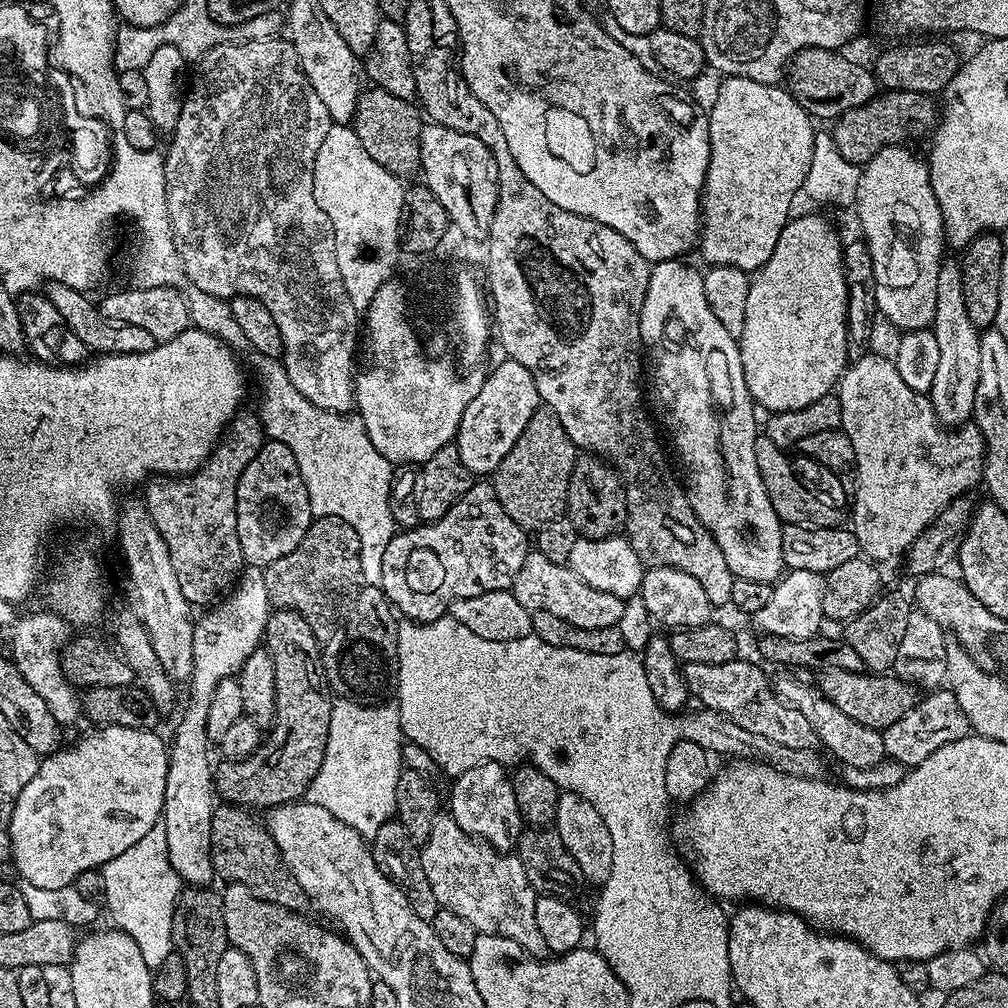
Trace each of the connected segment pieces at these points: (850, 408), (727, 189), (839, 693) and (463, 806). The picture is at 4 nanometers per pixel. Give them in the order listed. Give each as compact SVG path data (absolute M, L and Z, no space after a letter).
M860 356L851 361L845 368L843 376L840 377L838 385L838 395L842 402L842 422L840 428L850 438L850 442L854 446L854 458L856 459L856 467L854 469L854 489L856 488L856 497L852 500L852 512L850 508L850 530L858 538L861 553L867 559L873 562L881 562L880 560L888 560L891 556L899 557L907 552L908 547L914 542L914 538L918 538L920 532L925 532L933 518L943 510L954 497L963 496L975 484L979 485L984 479L984 439L978 430L975 422L969 422L953 427L949 430L941 425L940 420L932 411L932 401L927 395L910 390L910 386L906 386L906 382L902 382L902 374L898 374L895 363L891 359L888 360L884 356Z
M725 76L719 81L720 89L716 92L716 101L712 104L712 109L706 112L708 117L708 137L710 138L710 162L706 170L704 179L704 195L700 202L700 239L698 241L698 252L701 252L712 266L730 266L743 272L755 273L774 254L774 246L778 246L778 234L782 230L790 217L793 215L792 203L796 200L796 195L801 195L804 187L804 179L810 170L810 162L814 158L814 142L816 141L817 129L814 125L813 117L809 116L808 111L792 97L791 91L774 84L763 84L754 82L750 78L741 76Z
M821 668L815 673L815 687L821 694L846 718L854 718L864 728L889 728L894 722L902 718L902 714L909 712L916 705L918 688L915 684L901 679L895 674L873 674L867 670L851 672L850 670L838 670L837 668Z
M485 760L483 764L466 770L451 781L452 797L447 797L446 808L452 820L462 826L462 830L479 836L481 840L501 850L513 847L513 834L519 833L525 827L526 821L520 815L520 807L516 801L516 791L512 785L512 777L505 765Z

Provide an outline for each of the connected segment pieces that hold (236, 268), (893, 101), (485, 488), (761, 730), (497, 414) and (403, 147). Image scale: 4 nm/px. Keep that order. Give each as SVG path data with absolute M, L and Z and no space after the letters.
M273 38L258 41L244 40L240 44L214 46L208 53L201 57L198 61L198 67L200 67L200 69L196 72L196 81L194 81L193 84L191 81L190 87L183 97L180 106L180 117L176 123L176 131L171 133L170 136L172 145L169 146L168 152L165 151L163 153L164 177L166 178L166 210L168 211L168 217L170 218L172 241L174 242L176 253L180 259L180 269L184 271L184 279L191 285L191 287L202 290L206 294L210 294L219 300L231 302L235 296L258 298L258 302L262 302L262 306L266 306L266 310L270 310L270 314L274 314L274 322L278 322L278 334L282 334L282 346L284 347L282 366L286 370L290 382L294 382L294 390L298 390L298 394L302 394L302 398L306 398L314 406L327 408L330 412L339 412L341 414L351 413L354 408L354 367L352 368L352 359L355 358L356 352L358 356L358 340L356 344L356 316L358 316L358 309L350 302L350 294L346 294L346 286L340 277L340 271L338 270L338 254L336 253L336 243L334 242L334 226L330 222L330 218L326 218L326 210L322 210L322 206L318 206L318 202L314 198L314 158L318 154L318 146L322 146L322 142L326 139L326 134L333 126L330 114L326 110L326 105L322 103L322 98L318 98L318 94L314 94L314 86L310 86L306 74L300 69L300 59L294 50L291 39Z
M884 90L870 102L846 110L846 114L838 117L830 128L832 141L838 146L838 154L842 154L846 162L863 166L884 148L912 142L908 140L920 140L924 135L925 139L938 123L938 104L934 101L932 96L924 96L921 92Z
M476 482L442 519L424 522L393 535L392 541L386 545L386 554L382 554L382 578L379 586L384 591L384 597L401 617L418 624L428 624L445 615L446 606L451 605L453 600L474 598L478 594L503 588L511 589L529 551L529 533L520 528L518 522L510 518L510 514L506 514L491 483Z
M735 658L718 665L683 663L682 671L689 693L701 701L703 707L726 714L736 725L787 748L795 750L817 749L821 743L806 714L780 698L771 686L759 663Z
M504 358L501 361L488 377L483 377L480 388L474 394L470 406L466 406L466 414L462 414L462 422L456 431L454 443L458 450L458 458L462 466L466 466L466 470L470 470L476 478L488 478L495 473L497 466L506 458L506 454L514 450L514 442L518 442L522 430L526 430L526 422L530 422L530 418L542 404L538 390L534 386L534 374L530 374L530 370L526 370L526 366L522 366L522 362L517 360Z
M368 86L356 99L356 112L352 115L350 127L355 130L362 150L366 150L378 166L390 174L407 178L420 172L420 132L424 125L421 109L413 101L394 98L394 94L386 90Z

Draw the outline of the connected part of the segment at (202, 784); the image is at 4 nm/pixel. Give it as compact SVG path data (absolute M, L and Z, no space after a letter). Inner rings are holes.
M245 567L231 591L205 612L208 613L201 620L199 617L192 625L194 634L194 654L190 677L192 701L189 702L180 725L172 732L172 744L170 740L168 748L168 773L162 813L170 866L180 876L181 881L188 886L207 885L208 879L213 879L214 876L210 854L210 822L214 807L214 764L208 761L210 741L204 727L212 695L218 682L233 679L246 662L246 658L250 658L250 654L254 654L254 650L261 647L264 627L270 615L264 569Z

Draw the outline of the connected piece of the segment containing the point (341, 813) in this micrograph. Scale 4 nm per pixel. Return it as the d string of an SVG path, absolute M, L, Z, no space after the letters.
M347 698L333 701L326 754L306 793L309 803L321 806L365 838L374 838L385 822L393 819L398 778L404 768L399 709L378 705Z

